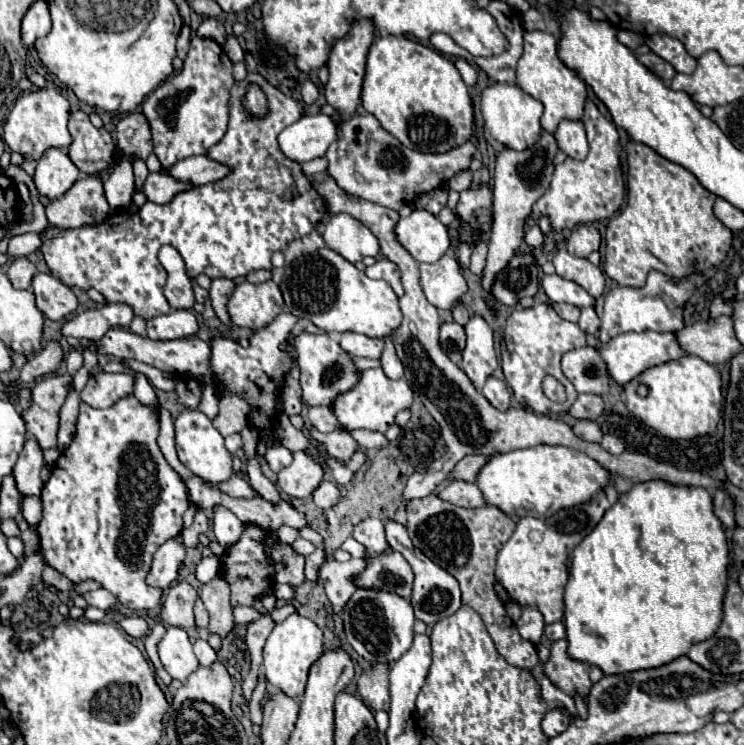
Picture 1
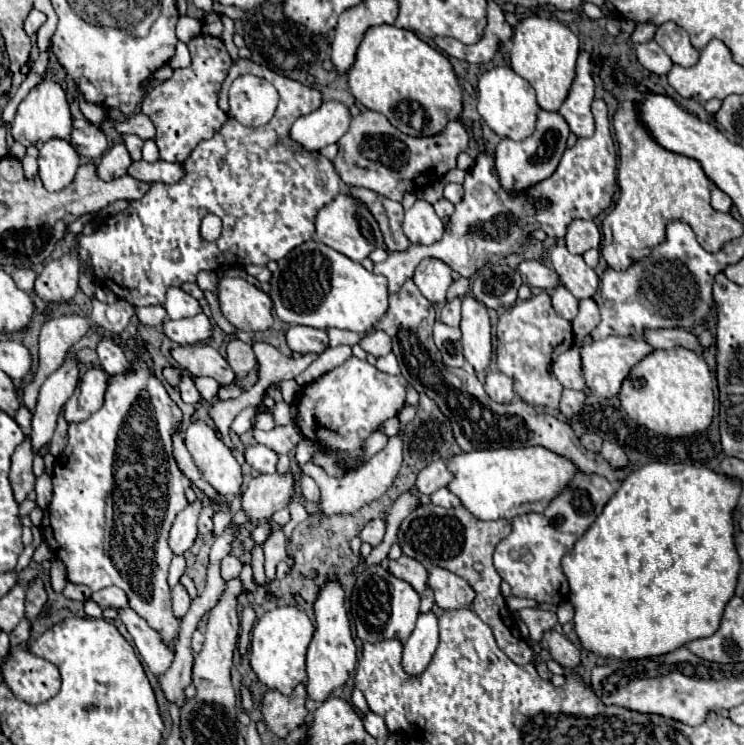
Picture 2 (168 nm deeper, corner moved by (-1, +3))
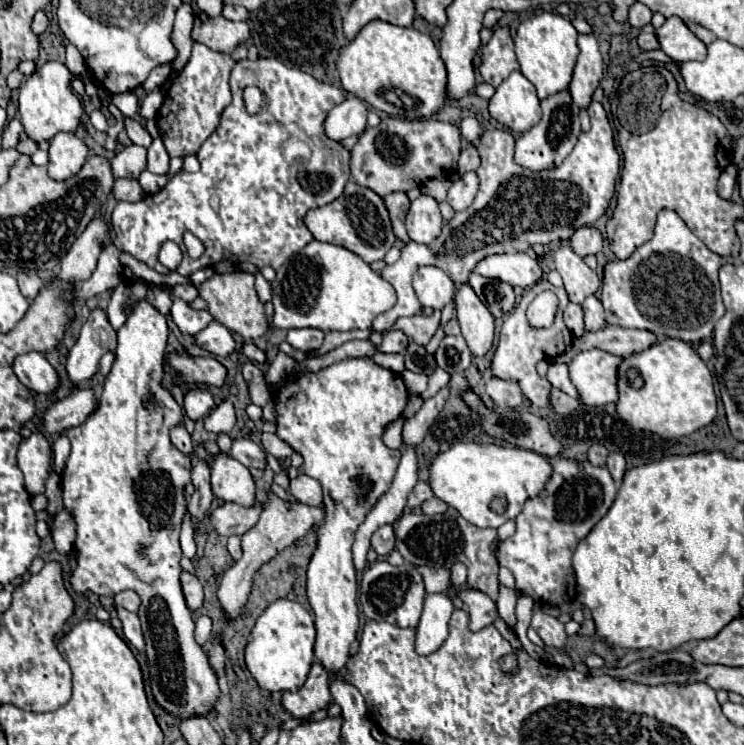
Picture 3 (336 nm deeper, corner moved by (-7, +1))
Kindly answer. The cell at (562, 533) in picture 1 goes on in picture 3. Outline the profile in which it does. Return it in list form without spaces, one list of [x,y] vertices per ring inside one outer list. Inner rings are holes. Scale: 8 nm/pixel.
[[[559,457],[553,463],[553,475],[547,481],[545,489],[525,501],[523,511],[517,515],[517,531],[513,537],[505,539],[499,547],[497,559],[499,565],[507,567],[515,577],[515,587],[521,595],[535,599],[537,603],[545,605],[561,605],[565,601],[575,599],[575,573],[571,567],[571,557],[581,539],[595,527],[595,523],[609,511],[611,503],[615,501],[617,487],[611,479],[611,473],[605,467],[595,467],[589,461],[573,461]]]

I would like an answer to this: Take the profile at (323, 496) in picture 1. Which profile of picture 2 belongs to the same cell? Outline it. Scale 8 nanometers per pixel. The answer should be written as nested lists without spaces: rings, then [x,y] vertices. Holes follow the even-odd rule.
[[[303,475],[303,477],[299,479],[299,487],[301,487],[301,493],[303,493],[305,499],[315,501],[315,503],[321,499],[321,489],[319,489],[319,485],[317,485],[311,477]]]

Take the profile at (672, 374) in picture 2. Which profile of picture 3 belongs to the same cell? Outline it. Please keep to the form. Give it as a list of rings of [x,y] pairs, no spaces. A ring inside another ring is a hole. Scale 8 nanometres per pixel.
[[[663,339],[641,353],[623,357],[617,367],[617,413],[633,427],[661,437],[683,437],[709,425],[717,415],[713,377],[707,365],[681,339]]]

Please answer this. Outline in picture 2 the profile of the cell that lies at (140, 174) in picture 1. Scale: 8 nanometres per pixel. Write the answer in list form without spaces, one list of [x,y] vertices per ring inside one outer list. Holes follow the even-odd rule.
[[[127,135],[125,137],[125,145],[129,149],[129,155],[133,161],[139,161],[141,159],[141,147],[143,147],[143,141],[137,137],[137,135]]]

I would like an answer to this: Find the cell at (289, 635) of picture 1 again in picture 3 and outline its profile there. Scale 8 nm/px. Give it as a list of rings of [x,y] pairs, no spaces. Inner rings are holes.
[[[273,601],[255,621],[251,639],[245,647],[245,665],[261,689],[267,691],[299,691],[313,663],[315,625],[307,609],[295,601]]]

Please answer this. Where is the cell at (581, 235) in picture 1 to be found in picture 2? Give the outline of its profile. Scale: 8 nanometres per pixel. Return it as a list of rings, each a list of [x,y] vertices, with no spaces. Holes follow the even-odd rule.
[[[581,219],[581,221],[573,221],[569,225],[565,241],[567,241],[569,253],[583,255],[589,249],[599,249],[601,233],[599,233],[599,229],[593,221],[583,221]]]

